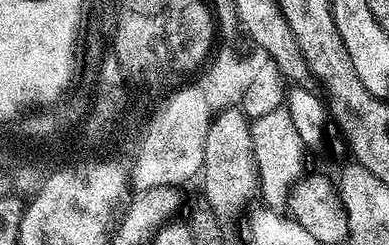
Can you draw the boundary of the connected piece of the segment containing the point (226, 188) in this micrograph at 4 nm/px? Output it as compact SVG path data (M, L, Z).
M240 106L220 112L210 121L203 148L203 163L199 182L205 190L204 206L208 207L221 221L237 219L245 211L245 206L259 195L257 162L251 141L251 119Z

